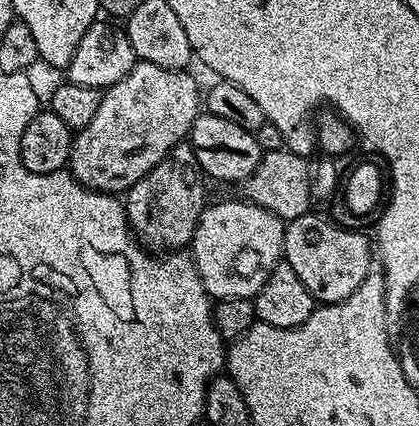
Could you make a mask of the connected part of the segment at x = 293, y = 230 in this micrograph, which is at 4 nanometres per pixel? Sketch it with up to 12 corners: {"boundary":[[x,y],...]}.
{"boundary":[[311,211],[282,252],[315,302],[348,299],[372,272],[362,231]]}

